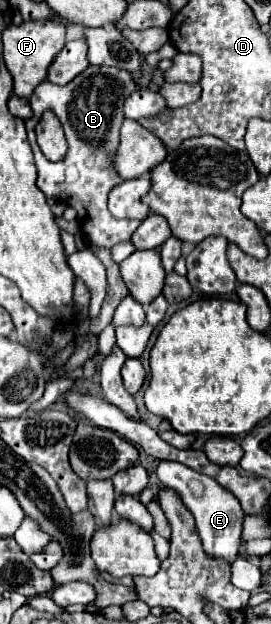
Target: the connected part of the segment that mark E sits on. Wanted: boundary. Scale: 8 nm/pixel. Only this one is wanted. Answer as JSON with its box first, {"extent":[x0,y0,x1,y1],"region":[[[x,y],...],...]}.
{"extent":[157,460,243,562],"region":[[[167,460],[161,462],[157,466],[157,478],[161,480],[163,486],[173,488],[181,496],[181,500],[189,508],[189,512],[195,516],[197,532],[201,536],[205,554],[211,558],[221,558],[221,560],[233,562],[241,548],[243,510],[241,510],[239,500],[229,490],[219,486],[219,482],[215,482],[209,476],[199,474],[179,462],[167,462]]]}

